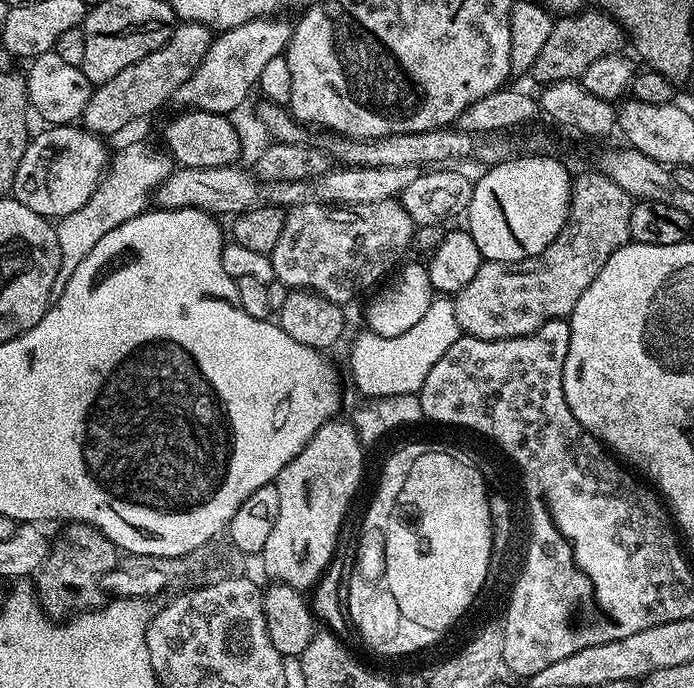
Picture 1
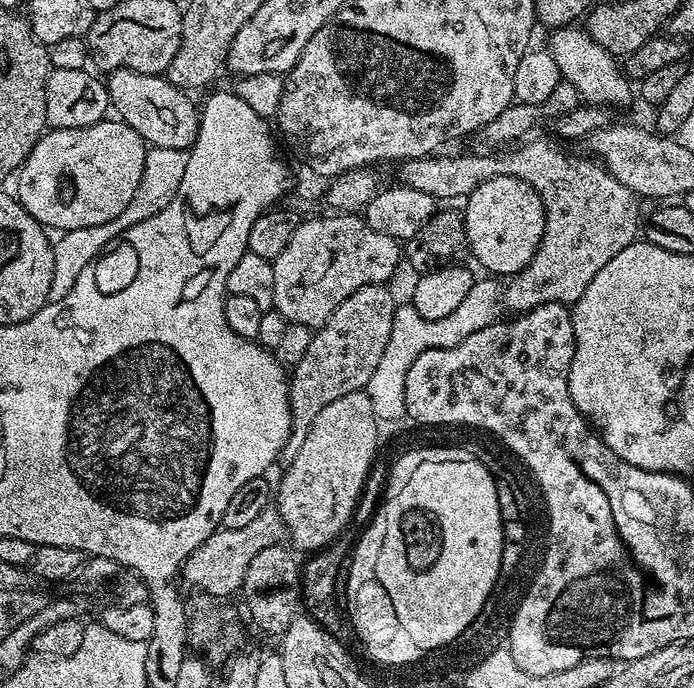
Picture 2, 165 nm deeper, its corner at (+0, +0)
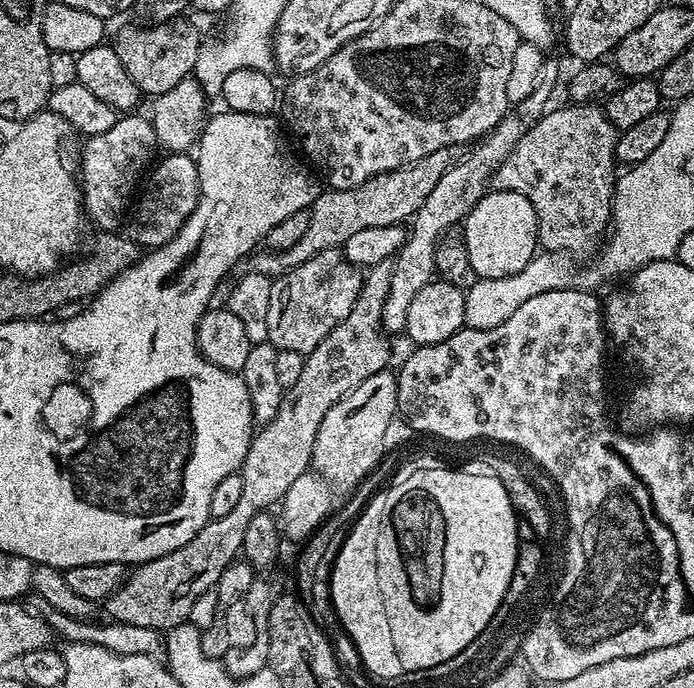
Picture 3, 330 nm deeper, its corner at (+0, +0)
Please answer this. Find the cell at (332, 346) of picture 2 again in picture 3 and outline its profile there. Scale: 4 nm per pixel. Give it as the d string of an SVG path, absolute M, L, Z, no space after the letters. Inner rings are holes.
M392 260L378 262L373 268L363 273L358 298L350 314L346 314L346 318L338 322L338 326L334 326L334 330L330 330L330 334L326 334L326 338L322 338L322 342L318 342L318 346L314 346L312 352L305 355L302 375L298 378L298 382L294 382L294 386L290 386L285 391L273 420L263 425L253 435L252 444L239 470L242 478L242 498L238 506L234 506L230 514L222 514L222 518L209 519L208 523L202 526L202 530L198 530L198 534L194 534L194 538L186 542L186 546L178 546L178 550L170 554L162 554L162 558L147 560L145 564L133 567L127 573L124 583L104 602L104 607L111 615L109 617L115 623L146 626L159 632L166 632L170 628L187 623L194 606L207 592L209 595L215 589L218 578L222 578L222 570L226 570L226 566L230 566L232 561L241 555L246 538L246 526L250 526L250 518L279 505L284 499L286 490L290 490L290 485L297 478L302 478L304 472L309 471L314 454L314 438L318 438L318 426L322 426L322 418L326 418L326 410L330 410L330 406L334 406L343 396L350 394L350 390L366 382L366 378L385 371L389 367L388 359L391 358L392 352L388 349L389 337L384 331L384 303L392 289L393 278Z

